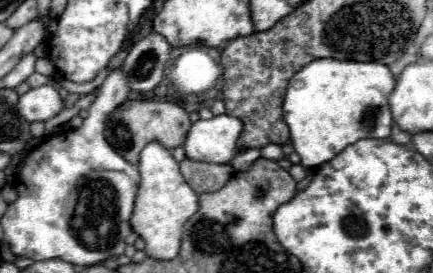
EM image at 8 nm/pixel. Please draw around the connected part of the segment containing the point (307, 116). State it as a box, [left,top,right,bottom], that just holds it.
[284,59,394,169]

